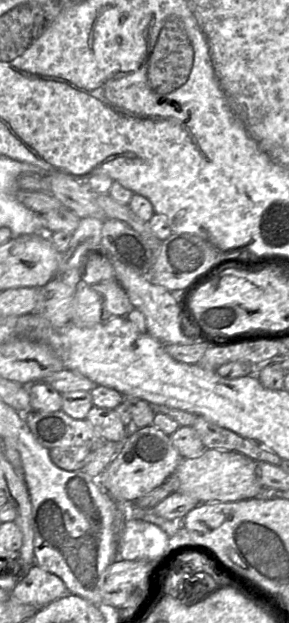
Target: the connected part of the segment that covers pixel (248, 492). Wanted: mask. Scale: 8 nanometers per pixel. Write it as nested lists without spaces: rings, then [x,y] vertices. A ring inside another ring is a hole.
[[[206,449],[197,458],[183,458],[175,475],[179,479],[177,492],[197,499],[200,503],[226,503],[252,499],[262,489],[253,459],[231,451]]]

